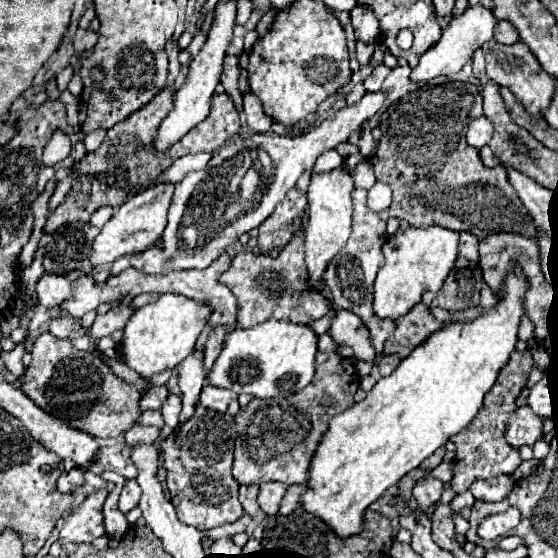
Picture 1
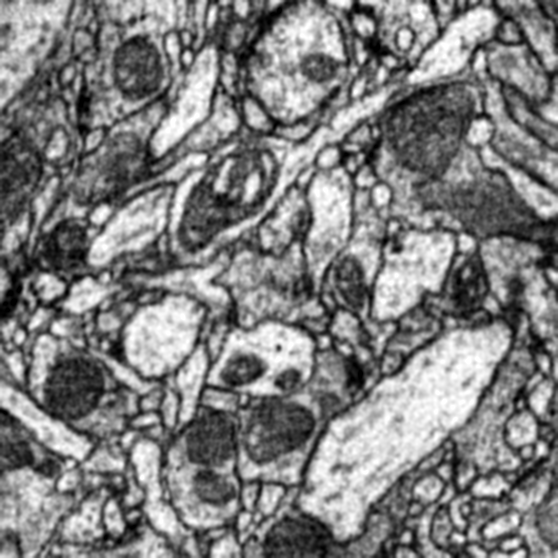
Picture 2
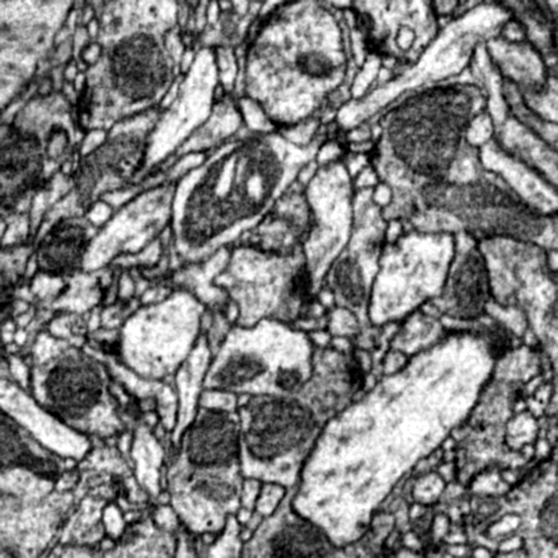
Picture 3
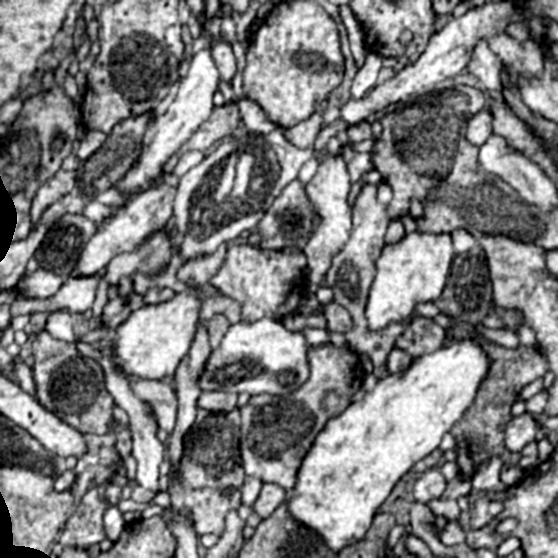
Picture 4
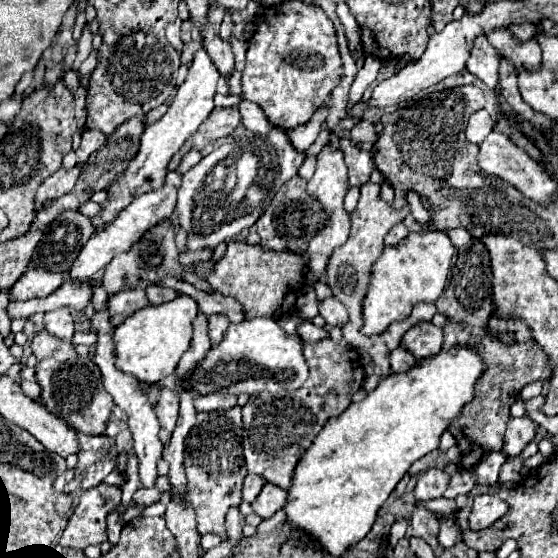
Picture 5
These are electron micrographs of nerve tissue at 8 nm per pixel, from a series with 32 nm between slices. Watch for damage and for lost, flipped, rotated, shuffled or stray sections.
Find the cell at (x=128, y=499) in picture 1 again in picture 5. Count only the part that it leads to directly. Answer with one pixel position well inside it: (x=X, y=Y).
(x=146, y=497)

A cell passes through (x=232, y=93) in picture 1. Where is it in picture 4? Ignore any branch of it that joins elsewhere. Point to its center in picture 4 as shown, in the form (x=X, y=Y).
(x=223, y=53)

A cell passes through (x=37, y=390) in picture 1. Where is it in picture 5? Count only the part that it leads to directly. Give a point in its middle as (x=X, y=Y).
(x=71, y=385)

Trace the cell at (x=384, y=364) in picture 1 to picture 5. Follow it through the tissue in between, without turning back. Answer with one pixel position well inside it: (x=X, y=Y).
(x=401, y=360)

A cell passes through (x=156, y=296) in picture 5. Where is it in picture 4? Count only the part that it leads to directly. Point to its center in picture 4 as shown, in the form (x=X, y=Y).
(x=157, y=295)

